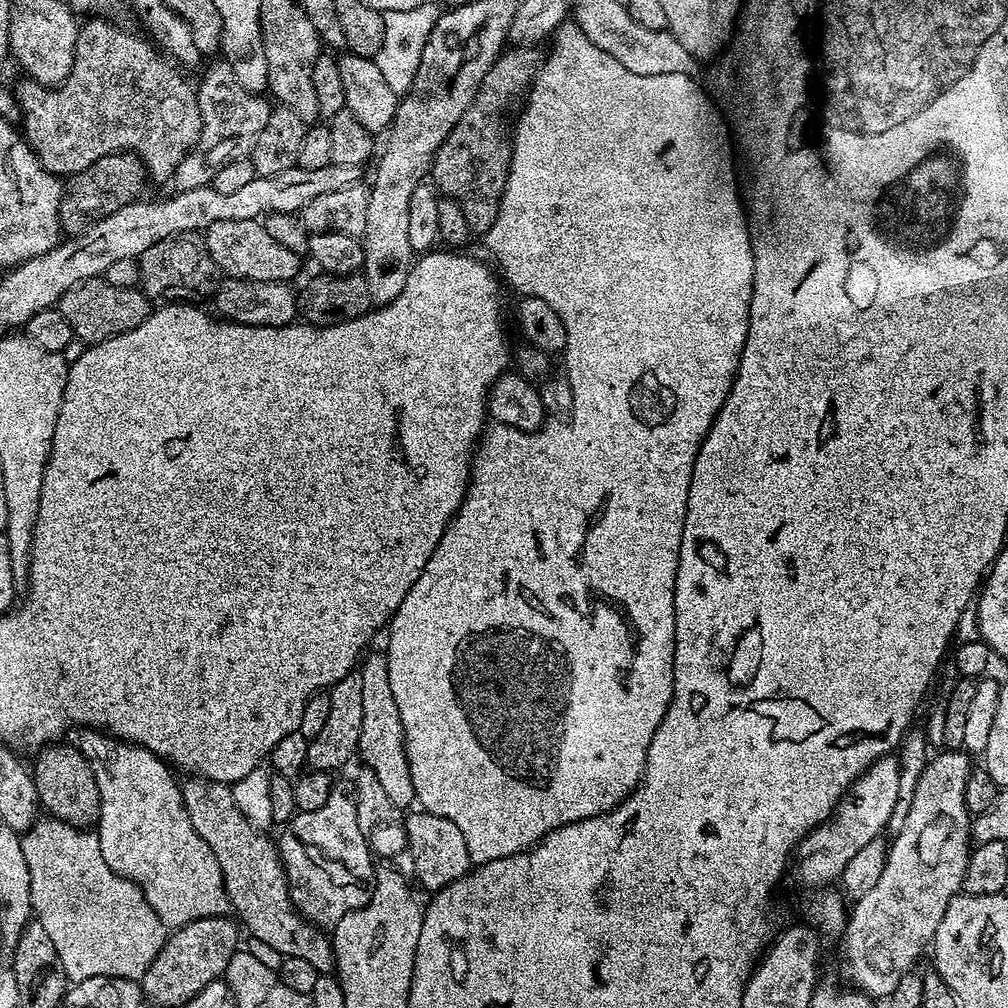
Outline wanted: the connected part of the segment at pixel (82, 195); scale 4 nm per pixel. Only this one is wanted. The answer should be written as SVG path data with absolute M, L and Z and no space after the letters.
M111 152L98 162L80 172L73 173L67 179L63 198L60 200L61 221L65 224L76 224L80 217L85 220L96 220L108 216L114 210L122 210L122 206L134 204L141 199L144 180L149 179L144 161L134 152Z

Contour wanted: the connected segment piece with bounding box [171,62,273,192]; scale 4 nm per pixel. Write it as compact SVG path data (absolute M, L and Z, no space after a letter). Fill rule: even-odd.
M225 62L210 65L196 88L198 110L202 114L200 141L191 152L184 155L182 162L178 162L171 183L177 184L175 187L182 192L207 188L222 166L251 157L254 142L258 142L258 134L262 134L266 118L270 118L273 110L273 105L267 104L264 98L263 95L244 89Z

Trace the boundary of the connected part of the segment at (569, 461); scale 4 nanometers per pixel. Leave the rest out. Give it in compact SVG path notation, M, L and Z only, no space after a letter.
M565 22L565 23L563 23L563 24L559 24L559 26L557 26L557 28L556 28L556 30L555 30L555 32L553 32L553 33L552 33L552 35L551 35L551 37L550 37L550 45L551 45L551 44L552 44L552 49L550 49L550 50L549 50L549 52L546 52L546 55L545 55L545 56L544 56L544 57L543 57L543 60L542 60L542 63L541 63L541 65L540 65L540 71L539 71L539 72L537 72L537 74L536 74L536 79L535 79L535 80L533 80L533 81L532 81L532 83L531 83L531 85L530 85L530 91L529 91L529 92L528 92L528 93L527 93L527 96L526 96L526 101L527 101L527 100L528 100L528 105L526 105L526 106L525 106L525 108L524 108L524 113L522 113L522 114L521 114L521 116L520 116L520 121L518 121L518 122L517 122L517 124L516 124L516 121L515 121L515 124L514 124L514 135L513 135L513 136L512 136L512 161L511 161L511 162L510 162L510 166L509 166L509 167L508 167L508 177L507 177L507 178L506 178L506 186L505 186L505 187L504 187L504 193L503 193L503 194L502 194L502 202L501 202L501 203L500 203L500 205L499 205L499 206L498 206L498 218L494 218L494 226L490 226L490 230L489 230L489 231L488 231L488 232L487 232L487 233L486 233L486 240L488 240L488 248L489 248L489 250L490 250L490 251L492 251L492 256L493 256L493 258L494 258L494 259L496 259L496 260L497 260L497 262L498 262L498 263L500 263L500 268L501 268L501 269L500 269L500 268L499 268L499 271L500 271L500 272L501 272L501 273L502 273L502 276L503 276L503 272L502 272L502 271L504 271L504 276L505 276L505 277L504 277L504 276L503 276L503 279L504 279L504 280L505 280L505 281L507 281L507 280L506 280L506 279L508 279L508 280L509 280L509 282L510 282L510 283L512 283L512 284L513 284L513 286L514 286L514 287L516 287L516 288L517 288L517 290L518 290L518 291L520 291L520 292L521 292L521 294L522 294L522 295L521 295L521 297L524 297L524 298L527 298L527 297L530 297L530 296L533 296L533 297L534 297L534 298L538 298L538 299L539 299L539 300L541 300L541 301L542 301L542 302L546 302L546 306L550 306L550 310L554 310L554 314L558 314L558 318L562 318L562 326L563 326L563 327L564 327L564 347L563 347L563 349L562 349L562 357L563 357L563 356L564 356L564 368L562 368L562 372L563 372L563 375L565 375L565 376L567 376L567 377L568 377L568 381L569 381L569 382L570 382L570 390L571 390L571 391L572 391L572 413L571 413L571 416L570 416L570 418L552 418L552 419L549 419L549 420L548 420L548 421L547 421L547 422L545 422L545 424L543 424L543 426L542 426L542 427L541 427L541 428L540 428L540 429L538 429L538 430L537 430L537 431L536 431L536 432L523 432L523 431L522 431L522 430L518 430L518 429L517 429L517 428L511 428L511 427L510 427L510 426L506 426L506 425L505 425L505 424L497 424L497 423L493 423L493 424L492 424L492 425L491 425L491 427L489 427L489 428L488 428L488 429L487 429L487 431L485 431L485 432L484 432L484 433L483 433L483 435L481 435L481 437L480 437L480 439L479 439L479 441L478 441L478 443L477 443L477 446L476 446L476 451L475 451L475 453L474 453L474 455L473 455L473 457L472 457L472 462L471 462L471 465L470 465L470 479L469 479L469 481L468 481L468 493L467 493L467 494L466 494L466 495L464 495L464 501L462 501L462 502L461 502L461 504L460 504L460 508L459 508L459 510L458 510L458 511L457 511L457 512L456 512L456 516L455 516L455 517L454 517L454 518L453 518L453 519L452 519L452 520L451 520L451 522L449 522L449 524L448 524L448 528L447 528L447 529L446 529L446 531L444 531L444 533L443 533L443 534L442 534L442 538L441 538L441 539L440 539L440 541L439 541L439 542L438 542L438 546L437 546L437 547L436 547L436 549L435 549L435 550L434 550L434 554L430 554L430 562L426 562L426 566L425 566L425 567L424 567L424 569L423 569L423 570L422 570L422 574L421 574L421 575L420 575L420 577L419 577L419 578L418 578L418 582L414 582L414 586L410 586L410 594L406 594L406 598L402 598L402 606L398 606L398 610L397 610L397 611L396 611L396 612L395 612L395 614L394 614L394 615L393 615L393 616L392 616L392 619L391 619L391 621L390 621L390 623L389 623L389 624L388 624L388 625L387 625L387 628L386 628L386 633L387 633L387 632L388 632L388 648L387 648L387 647L386 647L386 655L387 655L387 658L388 658L388 669L389 669L389 670L390 670L390 690L391 690L391 692L393 692L393 693L394 693L394 702L395 702L395 703L396 703L396 705L397 705L397 706L398 706L398 714L399 714L399 716L401 716L401 718L402 718L402 726L403 726L403 727L404 727L404 745L405 745L405 746L406 746L406 758L407 758L407 759L408 759L408 761L409 761L409 762L410 762L410 778L414 778L414 790L415 790L415 791L416 791L416 800L417 800L417 801L418 801L418 804L419 804L419 807L420 807L420 808L421 808L421 809L423 809L423 811L426 811L426 812L433 812L433 813L434 813L434 814L438 814L438 815L439 815L439 816L441 816L441 817L442 817L442 818L450 818L450 822L454 822L454 826L458 826L458 830L462 830L462 838L466 838L466 850L467 850L467 851L468 851L468 852L470 852L470 853L472 853L472 863L473 863L473 865L478 865L478 864L485 864L485 863L486 863L486 862L490 862L490 861L491 861L491 860L497 860L497 859L498 859L498 858L506 858L506 857L507 857L507 856L513 856L513 855L514 855L514 854L518 854L518 853L519 853L519 852L526 852L526 851L528 851L528 849L529 849L529 848L531 848L531 847L532 847L532 845L534 845L534 844L539 844L539 843L540 843L540 841L541 841L541 840L543 840L543 838L544 838L544 836L545 836L545 835L546 835L546 834L550 834L550 833L551 833L551 832L553 832L553 831L554 831L554 830L558 830L558 829L559 829L559 828L562 828L562 827L564 827L564 826L566 826L566 825L567 825L567 824L573 824L573 823L574 823L574 822L578 822L578 821L579 821L579 820L585 820L585 819L586 819L586 818L594 818L594 817L595 817L595 816L601 816L601 815L602 815L602 814L603 814L603 812L611 812L611 811L612 811L612 809L613 809L613 808L615 808L615 807L616 807L616 805L618 805L618 804L620 804L620 803L621 803L621 802L623 802L623 801L624 801L624 800L625 800L625 798L627 798L627 797L628 797L628 795L630 795L630 794L631 794L631 793L632 793L632 791L633 791L633 790L634 790L634 789L635 789L635 788L636 788L636 785L637 785L637 784L639 784L639 782L640 782L640 779L641 779L641 778L642 778L642 774L643 774L643 773L644 773L644 767L645 767L645 766L646 766L646 754L647 754L647 753L648 753L648 751L649 751L649 750L650 750L650 742L651 742L651 741L652 741L652 739L653 739L653 738L654 738L654 730L658 730L658 726L659 726L659 725L660 725L660 723L661 723L661 722L662 722L662 718L663 718L663 717L664 717L664 715L665 715L665 714L666 714L666 710L667 710L667 709L668 709L668 707L669 707L669 706L670 706L670 702L671 702L671 701L672 701L672 691L673 691L673 690L674 690L674 642L675 642L675 641L676 641L676 627L675 627L675 626L674 626L674 618L675 618L675 617L676 617L676 611L675 611L675 610L674 610L674 586L675 586L675 585L676 585L676 575L677 575L677 574L678 574L678 558L679 558L679 557L680 557L680 543L681 543L681 542L682 542L682 530L683 530L683 529L684 529L684 519L685 519L685 518L686 518L686 502L687 502L687 501L688 501L688 495L689 495L689 494L690 494L690 478L691 478L691 477L692 477L692 471L693 471L693 470L694 470L694 462L695 462L695 461L696 461L696 455L697 455L697 454L698 454L698 450L699 450L699 449L700 449L700 443L702 443L702 442L703 442L703 441L704 441L704 439L705 439L705 438L706 438L706 434L707 434L707 433L708 433L708 431L709 431L709 430L710 430L710 426L711 426L711 425L712 425L712 423L714 423L714 422L715 422L715 421L716 421L716 415L717 415L717 414L718 414L718 410L722 410L722 406L723 406L723 405L724 405L724 403L725 403L725 402L726 402L726 398L727 398L727 397L728 397L728 396L729 396L729 394L730 394L730 393L731 393L731 392L732 392L732 379L733 379L733 378L734 378L734 377L736 377L736 371L737 371L737 370L738 370L738 366L739 366L739 365L740 365L740 355L741 355L741 354L742 354L742 350L743 350L743 349L744 349L744 343L745 343L745 342L746 342L746 338L747 338L747 337L748 337L748 315L749 315L749 314L750 314L750 298L751 298L751 297L752 297L752 279L753 279L753 278L754 278L754 254L753 254L753 253L752 253L752 239L751 239L751 238L750 238L750 234L749 234L749 233L748 233L748 222L749 222L749 217L748 217L748 216L747 216L747 215L746 215L746 208L745 208L745 205L744 205L744 204L743 204L743 203L742 203L742 192L741 192L741 189L740 189L740 188L739 188L739 187L738 187L738 180L737 180L737 184L736 184L736 172L735 172L735 170L734 170L734 169L732 169L732 156L733 156L733 160L734 160L734 148L733 148L733 145L732 145L732 144L731 144L731 143L730 143L730 132L729 132L729 129L728 129L728 128L727 128L727 127L726 127L726 124L725 124L725 121L724 121L724 120L723 120L723 119L722 119L722 116L721 116L721 113L720 113L720 112L719 112L719 111L717 111L717 112L718 112L718 113L716 113L716 112L715 112L715 110L714 110L714 109L712 109L712 104L711 104L711 102L710 102L710 101L708 101L708 100L707 100L707 98L706 98L706 97L704 97L704 92L703 92L703 90L702 90L702 89L700 89L700 88L699 88L699 86L698 86L698 85L696 85L696 84L695 84L695 82L694 82L694 81L692 81L692 80L691 80L691 78L690 78L690 77L688 77L688 76L687 76L687 74L686 74L686 73L684 73L684 72L655 72L655 70L652 70L652 71L649 71L649 72L648 72L648 73L647 73L647 74L630 74L630 70L626 70L626 69L625 69L625 68L623 68L623 67L622 67L622 66L621 66L621 65L620 65L620 64L619 64L619 62L618 62L618 61L616 61L616 60L615 60L615 59L614 59L614 58L610 58L610 54L606 54L606 50L598 50L598 46L594 46L594 42L590 42L590 38L586 38L586 34L582 34L582 30L581 30L581 29L580 29L580 28L579 28L579 26L578 26L578 25L577 25L577 24L576 24L576 23L574 23L574 22Z

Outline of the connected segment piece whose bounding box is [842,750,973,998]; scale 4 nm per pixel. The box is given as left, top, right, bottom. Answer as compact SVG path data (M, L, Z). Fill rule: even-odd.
M940 750L933 755L914 786L914 798L906 818L899 821L896 837L891 837L888 861L878 882L851 905L848 923L844 925L844 964L855 987L869 998L886 998L907 972L917 967L916 959L936 938L938 922L946 914L952 897L964 887L964 875L970 851L970 813L966 806L966 778L972 773L969 753L963 750Z

